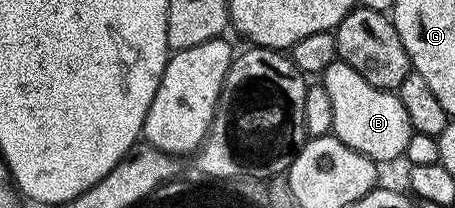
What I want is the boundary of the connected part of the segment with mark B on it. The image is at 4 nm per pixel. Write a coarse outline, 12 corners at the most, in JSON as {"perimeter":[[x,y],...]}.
{"perimeter":[[339,60],[322,84],[334,137],[377,164],[414,131],[399,93]]}

